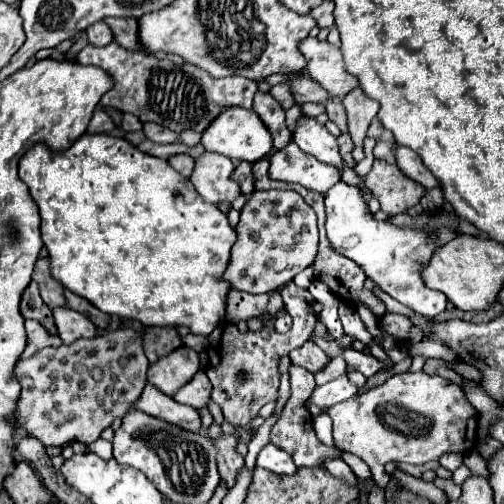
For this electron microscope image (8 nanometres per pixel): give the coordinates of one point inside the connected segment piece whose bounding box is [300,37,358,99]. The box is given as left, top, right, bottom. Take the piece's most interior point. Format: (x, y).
(325, 65)

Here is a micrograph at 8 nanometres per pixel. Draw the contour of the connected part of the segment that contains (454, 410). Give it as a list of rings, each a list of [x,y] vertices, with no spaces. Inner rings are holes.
[[[400,373],[390,377],[384,385],[370,389],[368,393],[354,395],[348,401],[336,403],[334,407],[327,409],[328,415],[334,423],[334,441],[336,447],[342,451],[350,451],[356,457],[360,457],[364,463],[368,463],[374,481],[380,487],[386,487],[390,477],[384,471],[384,465],[394,463],[412,463],[422,465],[432,459],[440,459],[444,453],[466,453],[476,443],[476,431],[478,429],[478,413],[464,397],[462,389],[438,375],[426,375],[426,373]]]

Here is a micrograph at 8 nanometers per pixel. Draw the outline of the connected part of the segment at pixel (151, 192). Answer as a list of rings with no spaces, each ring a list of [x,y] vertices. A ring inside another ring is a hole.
[[[84,133],[80,139],[76,139],[72,143],[70,149],[60,151],[60,153],[50,151],[42,143],[36,143],[34,147],[30,147],[24,153],[24,157],[20,159],[20,177],[28,185],[30,195],[36,201],[38,211],[40,211],[40,219],[42,219],[40,233],[42,233],[42,241],[44,241],[44,247],[48,249],[48,257],[50,257],[50,275],[58,283],[62,283],[62,287],[66,287],[72,293],[88,299],[94,307],[98,307],[100,311],[104,311],[108,315],[136,319],[142,325],[158,325],[158,327],[186,325],[190,329],[190,333],[208,337],[220,325],[220,321],[224,321],[224,307],[226,307],[226,295],[230,291],[230,285],[220,281],[220,275],[228,267],[230,241],[236,239],[236,231],[230,227],[228,217],[216,205],[206,203],[198,195],[198,191],[194,189],[190,179],[176,173],[168,165],[168,161],[162,161],[158,157],[140,153],[140,149],[134,147],[132,143],[128,143],[126,139],[118,139],[118,137],[104,135],[104,133],[100,133],[100,135]]]

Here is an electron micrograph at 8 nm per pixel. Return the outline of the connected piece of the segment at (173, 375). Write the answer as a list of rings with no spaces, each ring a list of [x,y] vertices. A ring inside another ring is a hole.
[[[182,345],[150,365],[148,383],[158,387],[166,395],[172,395],[194,377],[194,373],[198,371],[198,363],[198,353]]]

